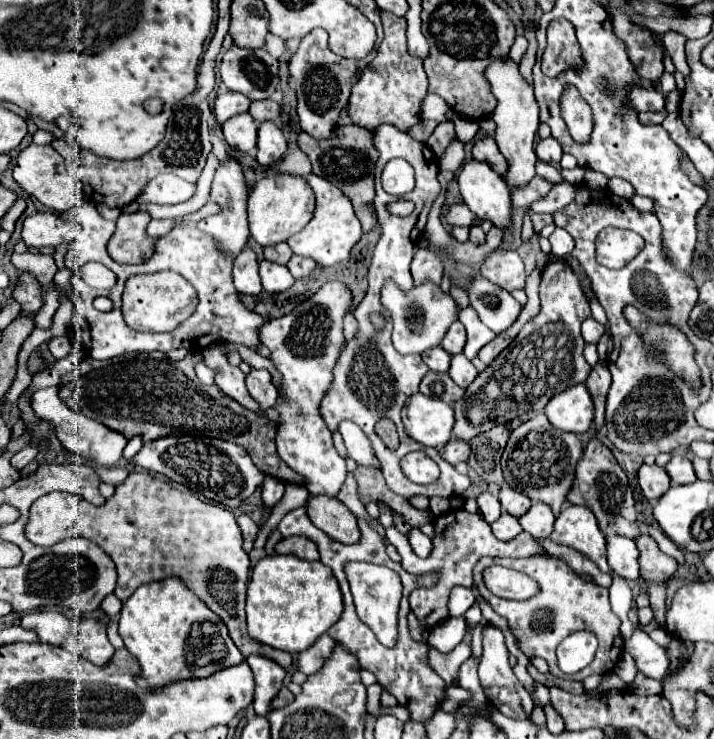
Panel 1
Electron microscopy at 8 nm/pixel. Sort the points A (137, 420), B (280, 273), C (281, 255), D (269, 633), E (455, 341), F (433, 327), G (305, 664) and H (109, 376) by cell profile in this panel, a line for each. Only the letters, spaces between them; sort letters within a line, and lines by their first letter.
A H
B
C
D
E
F
G

